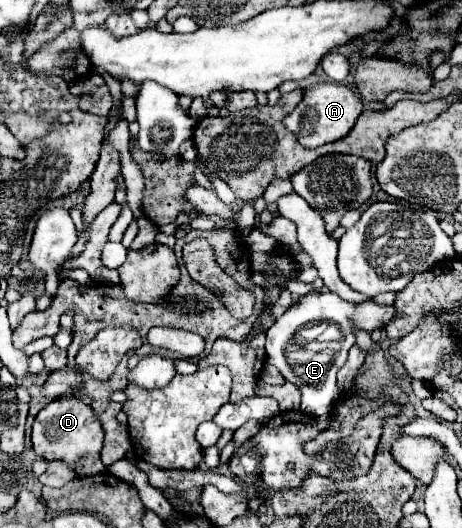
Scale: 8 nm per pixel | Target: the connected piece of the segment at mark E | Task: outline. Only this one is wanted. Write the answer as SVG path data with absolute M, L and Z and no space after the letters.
M330 291L308 293L300 297L298 303L290 305L286 313L274 321L274 325L266 331L266 357L268 363L274 365L282 377L294 383L300 393L300 411L306 415L324 415L330 413L340 397L336 387L336 371L346 363L348 349L356 343L354 333L350 329L350 321L356 327L372 331L394 317L394 307L382 307L374 301L366 301L360 307L352 307L338 295Z

